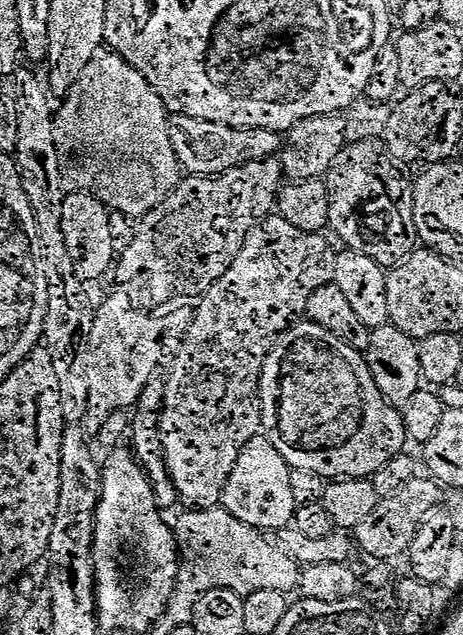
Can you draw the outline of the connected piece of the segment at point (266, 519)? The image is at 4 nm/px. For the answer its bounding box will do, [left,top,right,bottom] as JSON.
[222,436,296,532]

